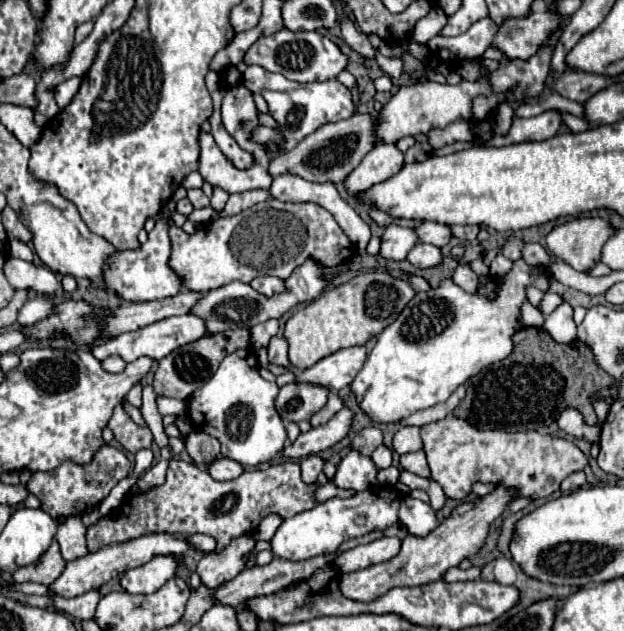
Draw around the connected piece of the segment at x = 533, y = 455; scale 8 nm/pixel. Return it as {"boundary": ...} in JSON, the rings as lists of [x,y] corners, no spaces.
{"boundary":[[[448,416],[444,420],[424,424],[420,428],[420,434],[422,434],[424,452],[428,456],[428,466],[432,470],[432,480],[436,480],[442,486],[444,494],[448,498],[454,498],[454,500],[462,500],[464,496],[468,496],[474,482],[508,484],[508,486],[516,486],[520,490],[520,496],[550,498],[560,488],[560,482],[568,474],[584,470],[586,464],[588,464],[588,458],[572,442],[568,442],[564,438],[548,436],[548,434],[538,434],[534,430],[530,430],[530,432],[514,432],[514,434],[508,434],[504,430],[476,430],[466,420]]]}

